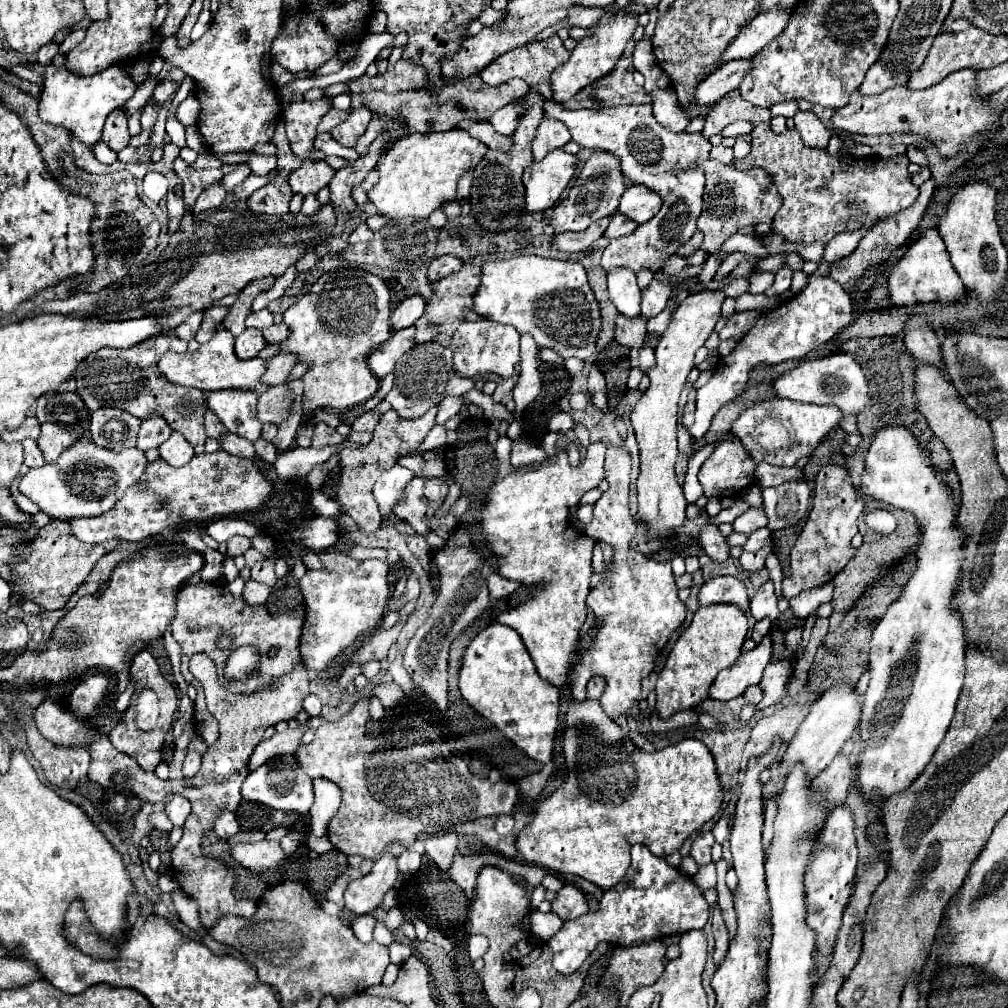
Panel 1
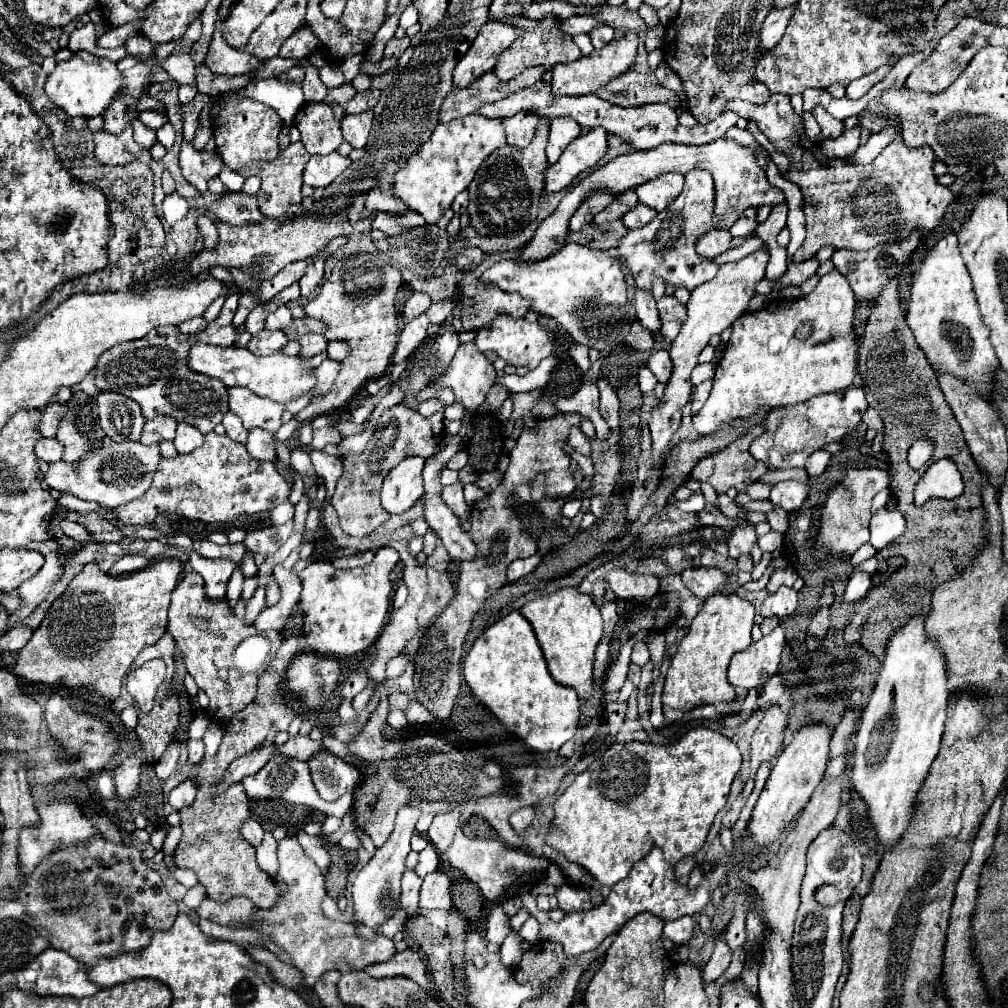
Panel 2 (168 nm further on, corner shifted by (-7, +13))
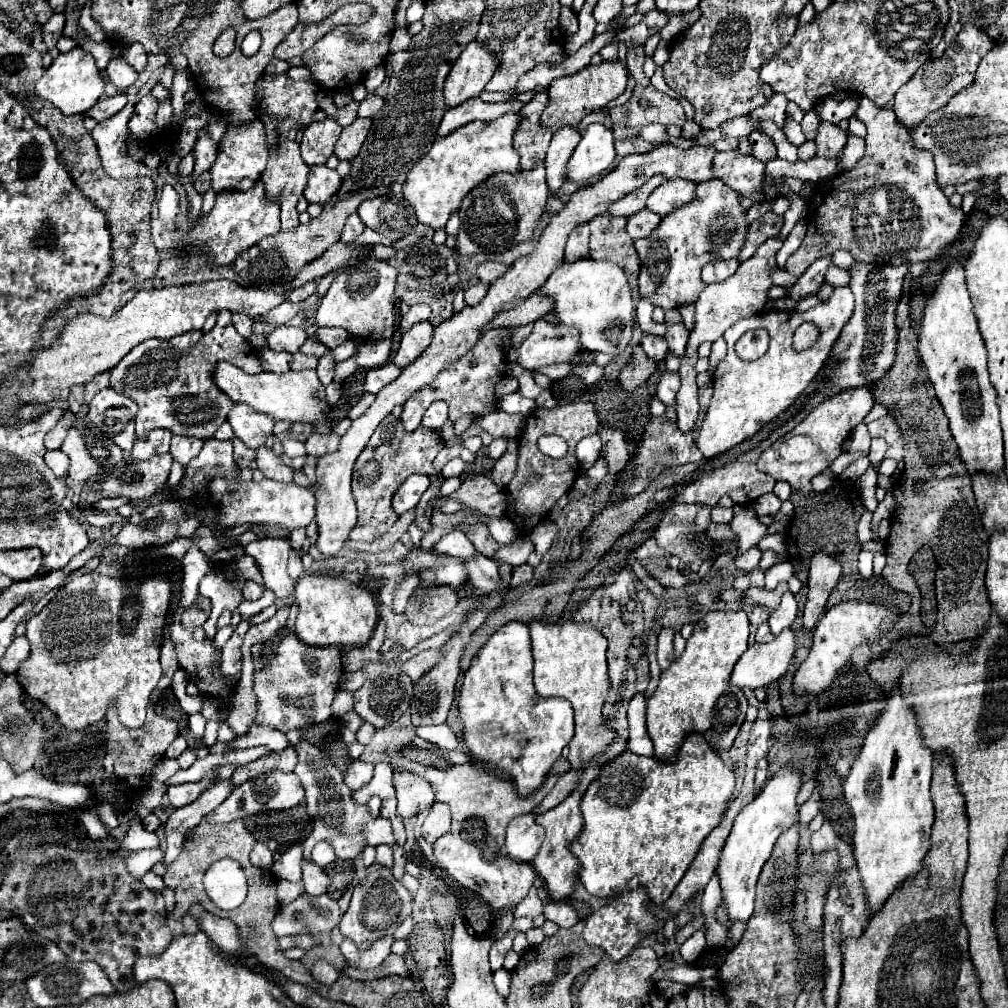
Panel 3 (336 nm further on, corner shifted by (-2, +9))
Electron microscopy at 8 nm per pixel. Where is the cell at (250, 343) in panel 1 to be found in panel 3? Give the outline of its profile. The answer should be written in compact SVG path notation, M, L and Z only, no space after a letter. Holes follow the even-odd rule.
M270 348L266 350L260 350L260 362L262 362L262 368L266 372L288 372L290 370L290 362L292 362L292 354L286 354L286 352L274 352Z

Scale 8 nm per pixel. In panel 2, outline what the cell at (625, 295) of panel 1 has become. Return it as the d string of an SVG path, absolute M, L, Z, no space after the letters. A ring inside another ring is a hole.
M635 288L635 310L637 310L637 320L647 328L651 330L653 334L659 330L661 322L659 322L659 312L655 308L655 298L651 292L647 290L641 290L641 288Z

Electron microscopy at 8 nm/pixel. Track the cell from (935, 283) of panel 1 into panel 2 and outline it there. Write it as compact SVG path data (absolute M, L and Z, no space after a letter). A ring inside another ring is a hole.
M953 232L945 234L919 262L911 280L911 296L905 318L931 364L939 364L943 372L967 378L975 386L977 394L989 396L991 372L997 366L997 356L989 340L989 328L983 324L971 276L967 274Z

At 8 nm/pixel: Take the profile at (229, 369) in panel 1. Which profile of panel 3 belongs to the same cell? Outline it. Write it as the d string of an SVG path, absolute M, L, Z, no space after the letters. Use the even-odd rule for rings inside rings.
M220 362L216 366L214 380L216 380L218 388L232 398L232 402L248 404L256 412L272 416L276 422L290 422L290 424L304 422L304 424L310 424L312 430L318 434L330 434L332 432L332 426L328 422L328 416L326 416L330 406L326 402L326 392L324 392L324 386L320 384L320 380L316 376L316 370L300 370L300 372L290 370L286 374L262 372L262 374L252 376L234 364Z

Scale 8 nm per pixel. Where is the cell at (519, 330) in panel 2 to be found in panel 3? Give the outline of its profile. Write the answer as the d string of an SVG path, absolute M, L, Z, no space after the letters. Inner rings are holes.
M546 320L534 322L532 334L518 350L518 364L528 370L538 370L548 364L572 362L582 350L578 330L566 324L550 324Z

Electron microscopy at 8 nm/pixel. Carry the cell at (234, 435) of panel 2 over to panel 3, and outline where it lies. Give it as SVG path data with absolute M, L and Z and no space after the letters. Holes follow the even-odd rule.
M234 438L232 442L234 442L234 460L236 460L236 464L238 464L240 468L252 466L252 462L254 462L254 458L256 458L256 452L250 450L250 448L246 448L242 442L238 442L238 438Z

